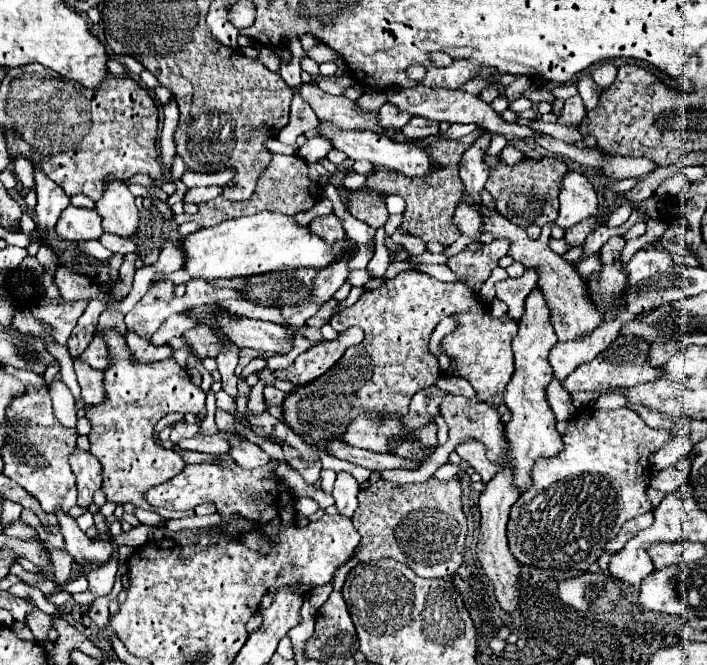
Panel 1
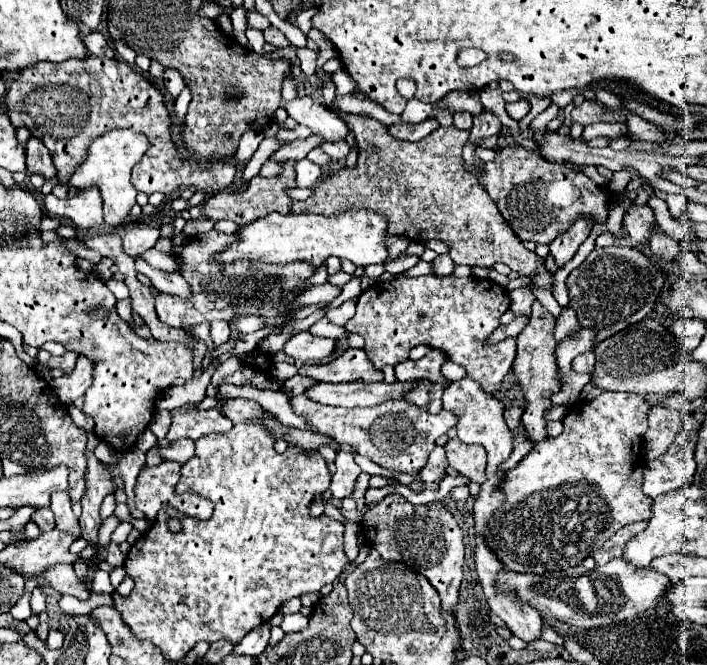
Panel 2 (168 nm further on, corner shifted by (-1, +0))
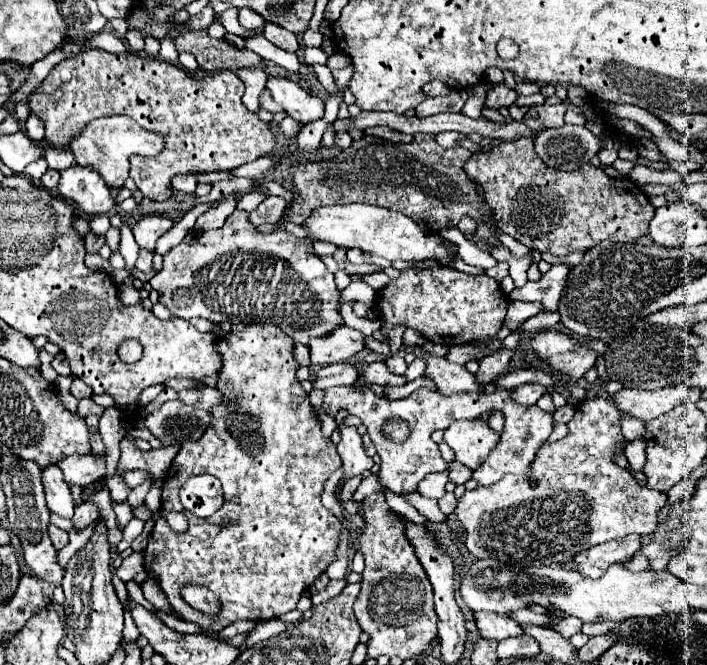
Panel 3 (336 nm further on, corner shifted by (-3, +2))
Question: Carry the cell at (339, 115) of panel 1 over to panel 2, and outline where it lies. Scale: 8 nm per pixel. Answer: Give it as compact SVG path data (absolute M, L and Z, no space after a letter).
M335 109L355 133L359 145L359 161L355 169L339 169L333 177L317 183L307 201L293 201L293 213L341 215L351 207L365 207L389 219L389 233L411 241L439 239L449 247L455 265L491 267L505 263L511 271L531 277L537 289L553 291L553 275L545 269L545 259L529 251L511 227L501 219L497 205L477 183L477 177L463 169L461 149L467 143L467 131L455 127L439 127L421 141L409 143L393 139L389 127L367 115L353 115Z

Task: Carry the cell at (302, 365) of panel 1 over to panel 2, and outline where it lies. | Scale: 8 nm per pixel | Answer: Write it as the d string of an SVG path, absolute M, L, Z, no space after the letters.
M347 349L337 359L329 363L307 363L299 367L299 375L311 377L315 381L325 383L341 383L341 381L383 381L383 373L377 371L367 359L363 349Z

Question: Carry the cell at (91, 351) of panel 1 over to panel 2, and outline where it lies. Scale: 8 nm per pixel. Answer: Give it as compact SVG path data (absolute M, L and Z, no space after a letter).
M81 355L77 359L75 369L71 371L71 375L67 375L65 379L55 379L53 381L53 391L59 395L61 403L67 401L75 401L77 397L85 395L85 391L91 385L93 377L93 361L85 359L85 355Z

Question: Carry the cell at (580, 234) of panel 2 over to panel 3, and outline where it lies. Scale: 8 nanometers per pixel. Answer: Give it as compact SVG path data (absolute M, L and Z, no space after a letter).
M555 265L539 281L529 281L525 287L513 289L509 299L523 299L531 303L537 301L543 305L545 313L553 313L557 311L567 273L569 273L567 265Z

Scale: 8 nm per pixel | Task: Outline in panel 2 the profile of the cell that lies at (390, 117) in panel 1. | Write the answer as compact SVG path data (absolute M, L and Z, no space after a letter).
M409 99L405 111L399 115L401 123L421 123L433 115L433 107L429 103L421 103L417 99Z

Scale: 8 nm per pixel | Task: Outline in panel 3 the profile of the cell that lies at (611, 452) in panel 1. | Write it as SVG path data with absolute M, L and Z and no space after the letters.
M673 385L657 391L641 391L641 389L623 389L615 395L615 403L605 401L603 397L595 397L593 401L583 401L577 405L573 419L569 421L569 433L553 443L543 443L539 447L537 459L533 461L533 477L537 485L531 485L525 479L515 479L505 475L499 483L489 487L477 487L473 491L465 491L455 507L455 517L465 529L465 545L467 551L477 559L495 559L509 565L519 567L535 567L535 565L557 565L573 561L573 557L581 551L587 551L599 543L621 539L629 533L649 535L657 529L657 513L665 505L667 495L655 489L641 487L635 477L615 465L613 453L617 445L625 447L625 437L621 435L619 419L621 413L629 413L639 421L651 421L663 413L669 413L675 405L679 405L689 395L687 385Z

